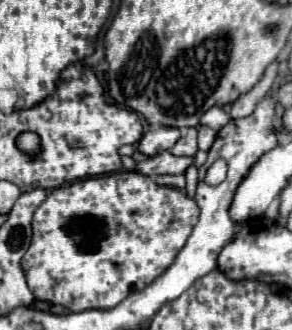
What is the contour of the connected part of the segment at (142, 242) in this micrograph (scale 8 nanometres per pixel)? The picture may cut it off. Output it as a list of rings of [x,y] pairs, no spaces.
[[[134,171],[84,179],[72,183],[70,187],[54,189],[34,213],[32,245],[22,261],[28,287],[36,299],[72,307],[72,311],[112,309],[130,293],[150,285],[168,269],[168,265],[172,265],[196,221],[198,205],[194,199],[188,199],[180,189],[160,187],[152,177],[144,177]]]

